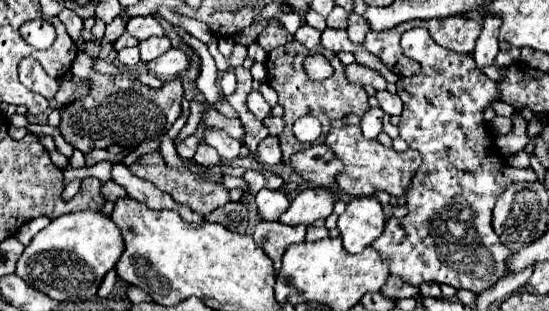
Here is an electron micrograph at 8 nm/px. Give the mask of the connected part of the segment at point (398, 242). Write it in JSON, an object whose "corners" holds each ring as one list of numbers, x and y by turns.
{"corners":[[411,29,401,37,403,53,421,63,421,75,401,77,397,81,397,95,405,109,401,113,399,135,411,149,423,155,423,163,411,179,407,189,407,217,387,219,385,231,373,241,373,249,389,265,389,275,401,277,405,283,419,287,421,283,447,283,455,289,469,289,481,293,495,285,505,275,505,261,511,255,501,245,493,227,491,213,495,201,511,183,533,181,533,169,511,167,495,145,495,137,483,119,483,111,497,101,497,81,485,77,471,55,447,51,433,43,427,29]]}

